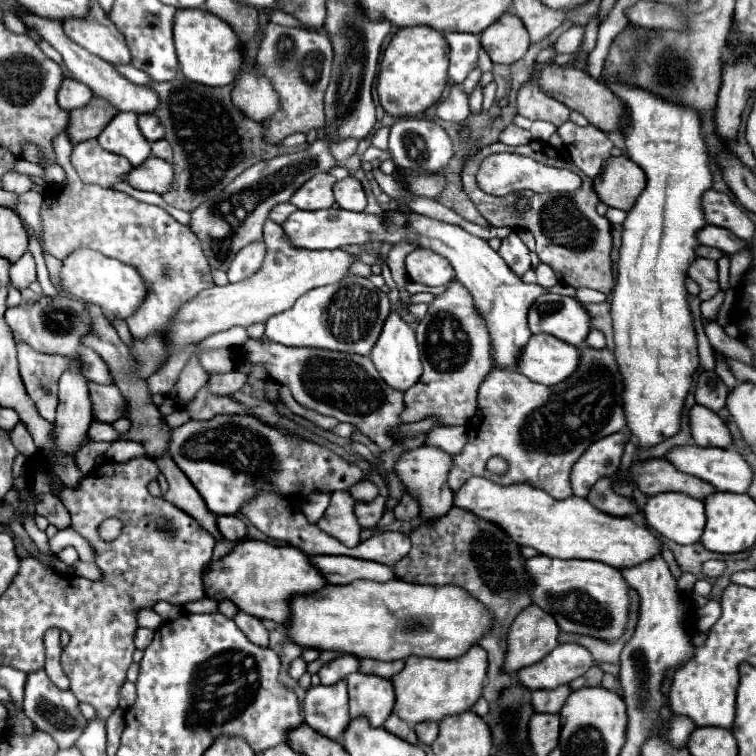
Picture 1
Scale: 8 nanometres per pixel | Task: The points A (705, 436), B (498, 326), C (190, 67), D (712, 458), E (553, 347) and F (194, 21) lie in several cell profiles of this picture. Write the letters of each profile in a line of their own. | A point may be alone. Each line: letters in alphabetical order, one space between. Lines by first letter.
A
B
C F
D
E

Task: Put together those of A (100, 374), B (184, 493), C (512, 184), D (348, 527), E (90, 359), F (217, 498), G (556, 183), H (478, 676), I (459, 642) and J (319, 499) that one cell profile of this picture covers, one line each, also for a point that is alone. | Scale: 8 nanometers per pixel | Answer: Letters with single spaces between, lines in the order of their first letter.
A E
B
C G
D
F
H
I
J

